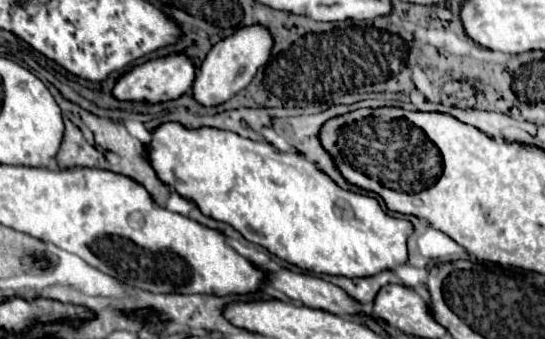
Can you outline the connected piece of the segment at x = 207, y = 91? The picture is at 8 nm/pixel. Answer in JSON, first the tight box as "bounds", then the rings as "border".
{"bounds":[191,24,273,106],"border":[[[261,24],[243,26],[235,34],[217,42],[195,76],[191,88],[195,100],[203,106],[217,106],[221,102],[227,102],[235,92],[243,90],[253,80],[255,72],[269,60],[271,48],[273,48],[273,36]]]}

